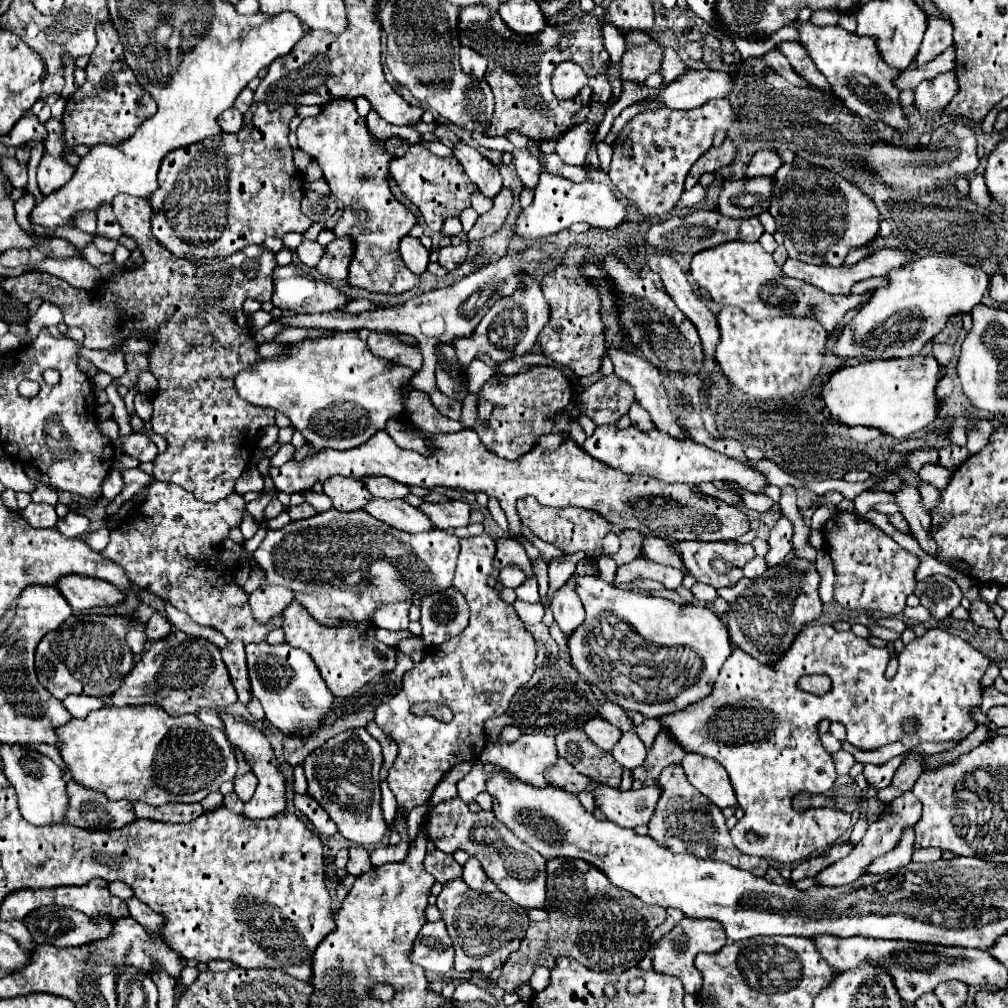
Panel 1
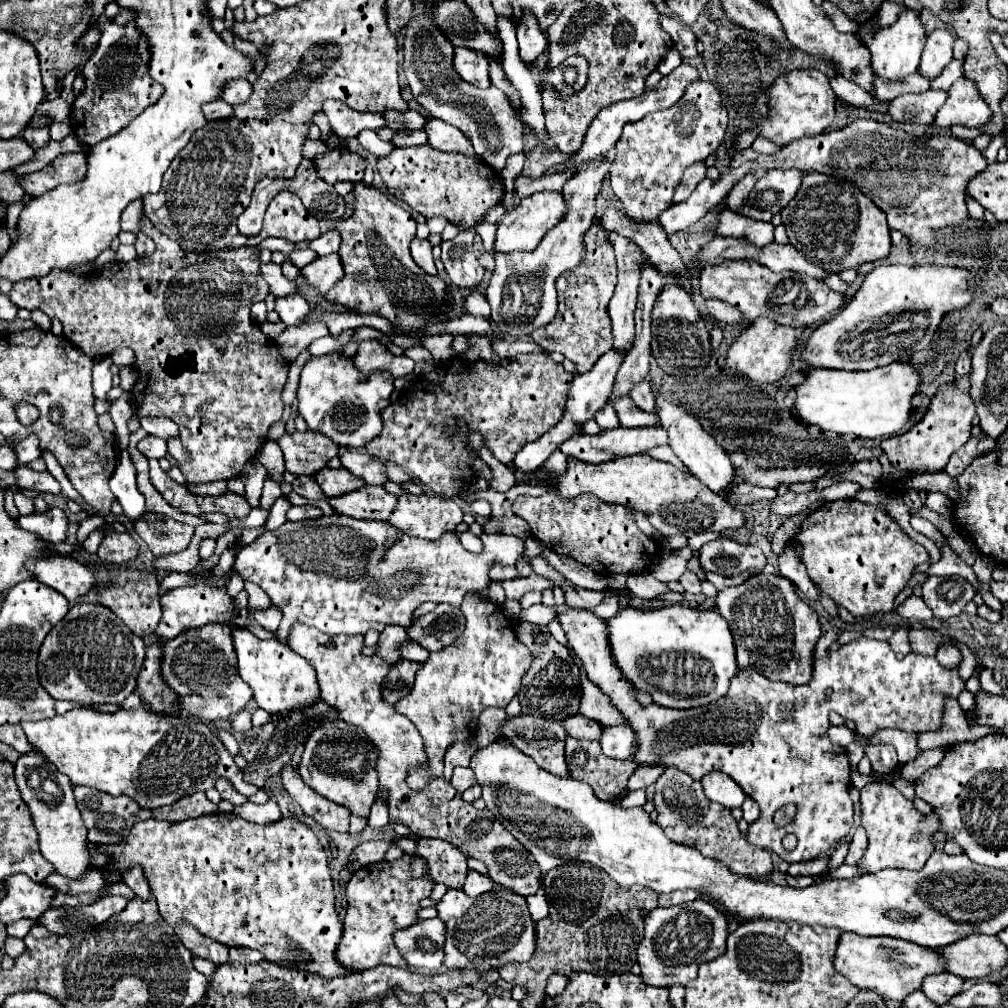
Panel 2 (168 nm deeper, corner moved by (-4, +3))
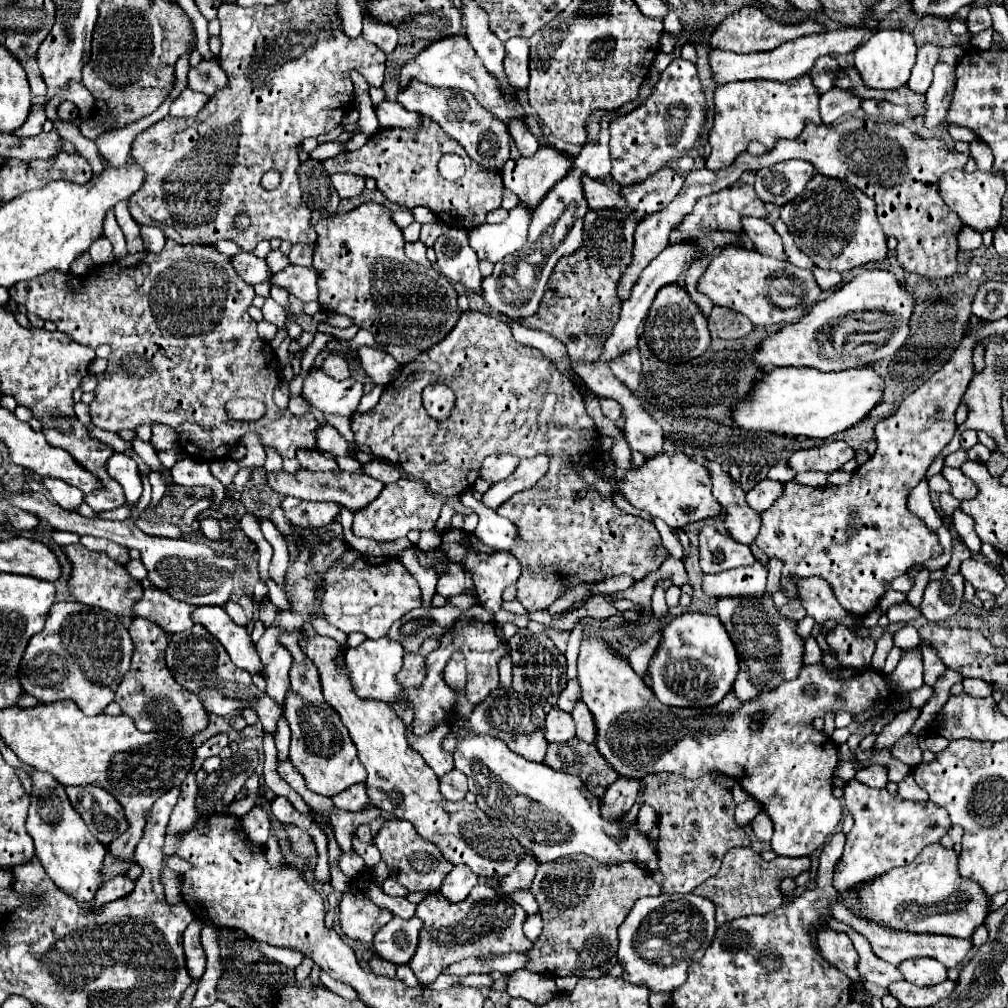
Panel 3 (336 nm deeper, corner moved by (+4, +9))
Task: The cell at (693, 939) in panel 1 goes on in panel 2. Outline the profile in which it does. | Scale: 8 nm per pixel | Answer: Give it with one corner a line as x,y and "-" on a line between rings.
698,898
670,908
654,908
644,916
644,940
636,950
640,976
648,986
674,986
686,984
696,978
698,966
714,960
726,948
728,920
712,902

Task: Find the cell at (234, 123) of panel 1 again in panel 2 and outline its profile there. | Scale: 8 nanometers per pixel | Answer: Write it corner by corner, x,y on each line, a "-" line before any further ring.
212,100
204,104
204,116
208,116
208,120
226,120
232,116
232,112
232,106
224,100

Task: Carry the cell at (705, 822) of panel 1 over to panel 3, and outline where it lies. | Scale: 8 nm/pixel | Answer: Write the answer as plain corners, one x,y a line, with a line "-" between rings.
660,772
660,774
648,774
644,778
642,798
648,806
652,806
656,810
658,820
660,820
658,846
660,846
660,872
664,876
660,888
664,894
672,894
672,892
690,894
698,884
702,884
704,880
708,880
710,876
714,876
720,870
724,854
728,850
750,846
750,838
734,822
736,804
732,800
730,790
720,790
720,786
712,786
712,776
716,776
716,774
708,774
698,780
686,780
676,774

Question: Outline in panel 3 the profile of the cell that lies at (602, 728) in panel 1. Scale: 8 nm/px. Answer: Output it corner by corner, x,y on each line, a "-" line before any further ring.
550,708
548,716
546,716
546,738
548,738
548,742
568,742
574,736
576,736
574,718
560,708

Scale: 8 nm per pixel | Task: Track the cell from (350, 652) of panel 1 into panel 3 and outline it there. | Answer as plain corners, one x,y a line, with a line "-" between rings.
314,634
302,636
300,646
320,672
324,702
340,714
358,748
358,758
368,772
366,794
370,802
400,820
412,822
416,832
440,846
444,858
452,864
466,864
478,876
508,876
524,856
524,848
514,838
506,838
502,824
496,818
490,818
476,804
468,804
466,800
450,802
442,796
438,790
438,776
424,758
410,748
404,722
392,710
392,704
374,698
360,698
356,694
346,664
338,664
338,656
344,652
338,642
328,636

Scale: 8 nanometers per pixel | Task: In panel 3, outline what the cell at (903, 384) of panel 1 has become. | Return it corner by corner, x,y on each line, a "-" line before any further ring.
870,366
842,372
812,368
774,368
754,384
754,390
734,406
734,420
750,432
766,430
806,438
830,438
868,418
884,396
884,378

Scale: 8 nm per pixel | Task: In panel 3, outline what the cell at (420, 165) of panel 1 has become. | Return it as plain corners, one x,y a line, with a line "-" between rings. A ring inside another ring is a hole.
424,118
424,126
418,130
396,130
386,128
370,136
370,140
356,152
344,152
336,158
322,162
324,170
328,174
336,172
350,172
360,176
372,176
376,180
378,190
394,204
404,208
416,208
426,206
430,208
446,226
450,228
462,228
472,230
480,224
484,224
484,218
490,210
498,208
502,202
502,176
498,170
482,168
480,164
472,162
472,158
466,154
466,150
436,122
430,118
-
454,152
464,158
466,164
466,176
462,176
456,182
448,182
438,174
438,160
446,154

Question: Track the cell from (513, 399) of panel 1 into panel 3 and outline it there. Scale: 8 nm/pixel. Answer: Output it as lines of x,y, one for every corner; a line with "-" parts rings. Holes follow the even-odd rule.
464,312
452,332
430,350
424,350
410,364
404,364
398,370
398,376
384,390
380,402
370,412
356,414
350,426
358,448
368,448
372,456
396,464
416,480
424,480
432,492
443,497
458,496
475,483
479,473
477,465
484,459
484,454
520,454
520,458
532,458
538,452
546,452
554,456
548,472
540,482
536,482
536,486
514,494
496,510
500,516
516,524
524,540
516,550
512,550
512,554
516,554
522,564
522,576
516,582
518,602
528,610
550,606
560,594
578,582
604,580
618,574
628,574
634,580
640,580
648,572
658,570
668,556
660,534
650,520
618,510
612,500
602,498
594,490
590,490
586,498
578,498
582,480
576,476
572,466
588,466
598,456
598,448
594,446
594,420
586,414
584,400
568,376
550,364
538,348
516,342
510,326
500,322
494,314
-
430,384
446,384
456,394
456,404
450,416
442,422
432,420
422,406
420,394
-
574,430
592,432
592,440
576,440

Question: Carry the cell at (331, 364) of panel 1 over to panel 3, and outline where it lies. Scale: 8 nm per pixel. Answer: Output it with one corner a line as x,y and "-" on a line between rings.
310,368
302,386
302,398
322,414
340,414
352,418
358,412
362,396
362,382
352,378
330,378
322,368

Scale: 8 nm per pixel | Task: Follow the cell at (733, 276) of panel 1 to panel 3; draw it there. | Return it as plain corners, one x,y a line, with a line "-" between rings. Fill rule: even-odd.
722,248
722,252
712,258
708,268
698,280
698,292
706,294
716,306
726,306
736,312
742,312
756,326
770,326
778,322
796,322
802,318
810,306
820,298
822,288
816,284
814,274
810,270
800,270
790,262
776,260
772,256
744,252
744,248
-
776,290
780,294
792,294
800,298
800,306
796,308
780,308
776,304

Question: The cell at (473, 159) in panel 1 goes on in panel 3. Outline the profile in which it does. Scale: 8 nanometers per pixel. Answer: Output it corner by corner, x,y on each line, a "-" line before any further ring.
384,100
376,108
376,116
380,126
384,128
406,128
406,130
420,130
422,128
422,114
404,110
404,106
398,106
398,102

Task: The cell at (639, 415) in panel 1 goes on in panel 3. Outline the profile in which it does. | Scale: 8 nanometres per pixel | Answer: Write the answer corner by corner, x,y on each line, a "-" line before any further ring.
630,350
630,354
622,354
616,362
612,362
610,370
614,372
616,378
620,378
632,392
636,392
640,384
640,374
642,374
642,364
638,350

